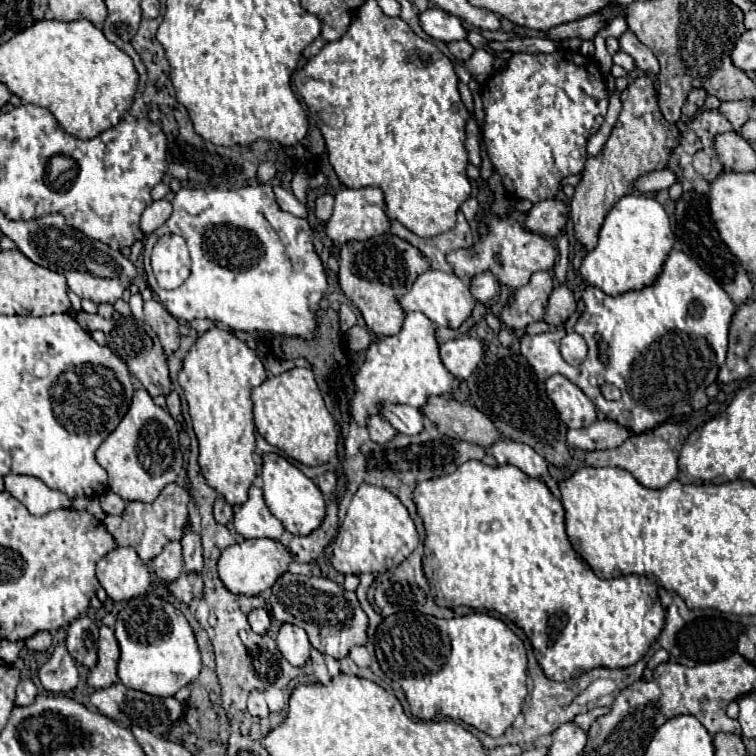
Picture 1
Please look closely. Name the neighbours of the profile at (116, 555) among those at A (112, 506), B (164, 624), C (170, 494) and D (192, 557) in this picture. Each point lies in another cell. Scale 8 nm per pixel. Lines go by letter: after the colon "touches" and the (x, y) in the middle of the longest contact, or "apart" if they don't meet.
A: apart
B: touches (135, 597)
C: touches (136, 552)
D: apart

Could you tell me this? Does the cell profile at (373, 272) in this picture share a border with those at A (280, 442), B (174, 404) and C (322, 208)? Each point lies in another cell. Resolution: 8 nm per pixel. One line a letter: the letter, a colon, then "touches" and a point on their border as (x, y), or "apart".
A: apart
B: apart
C: apart

